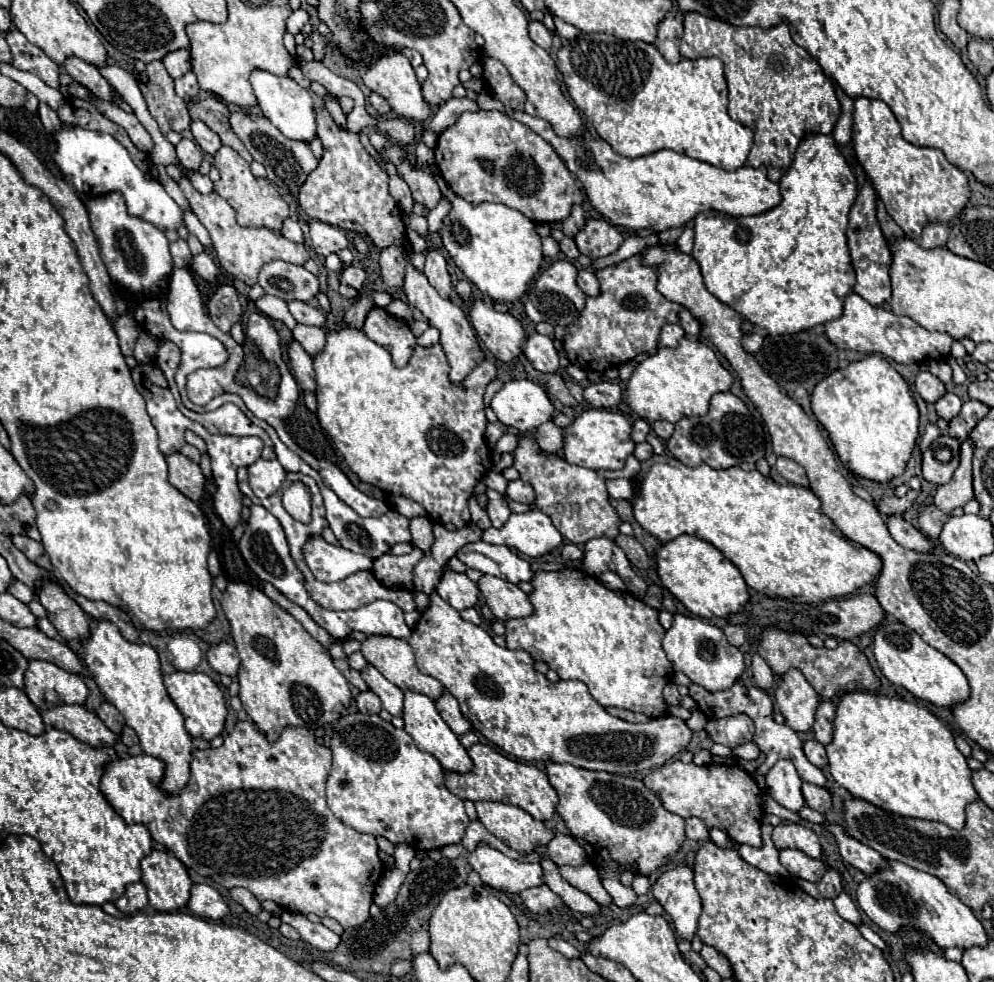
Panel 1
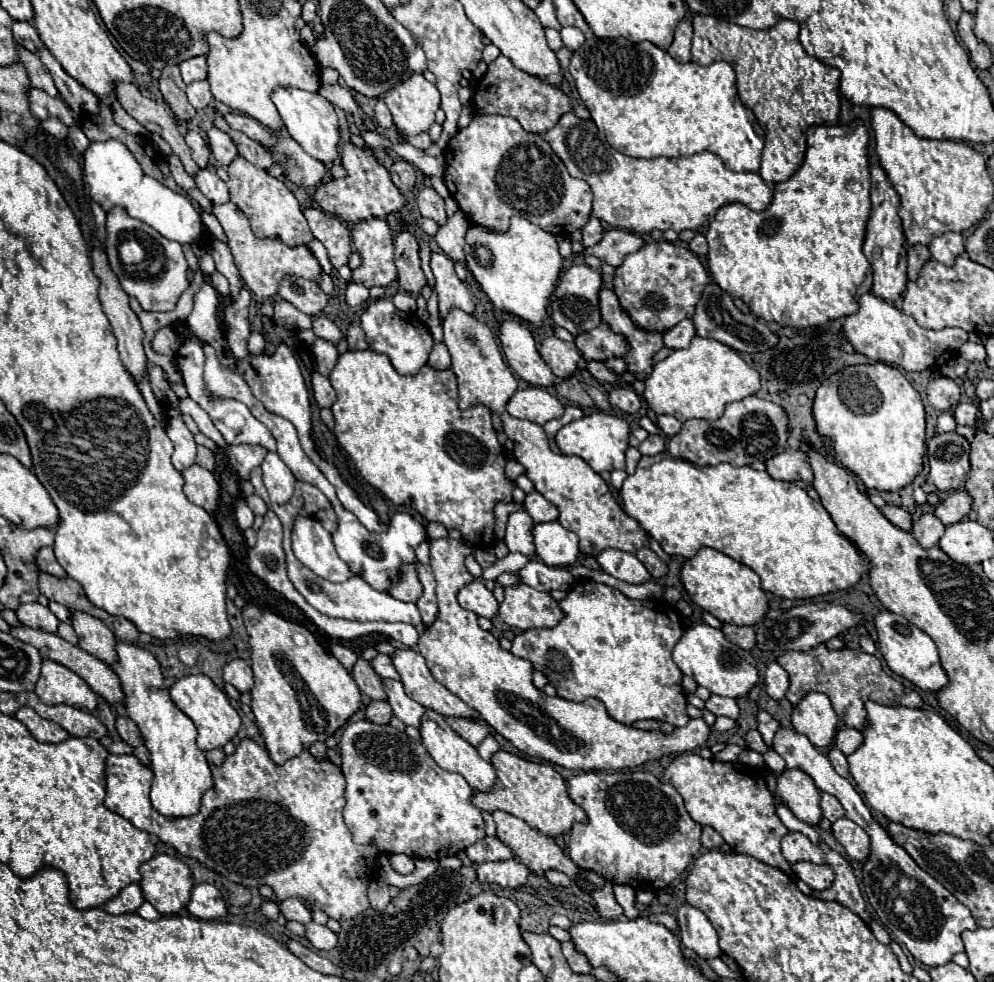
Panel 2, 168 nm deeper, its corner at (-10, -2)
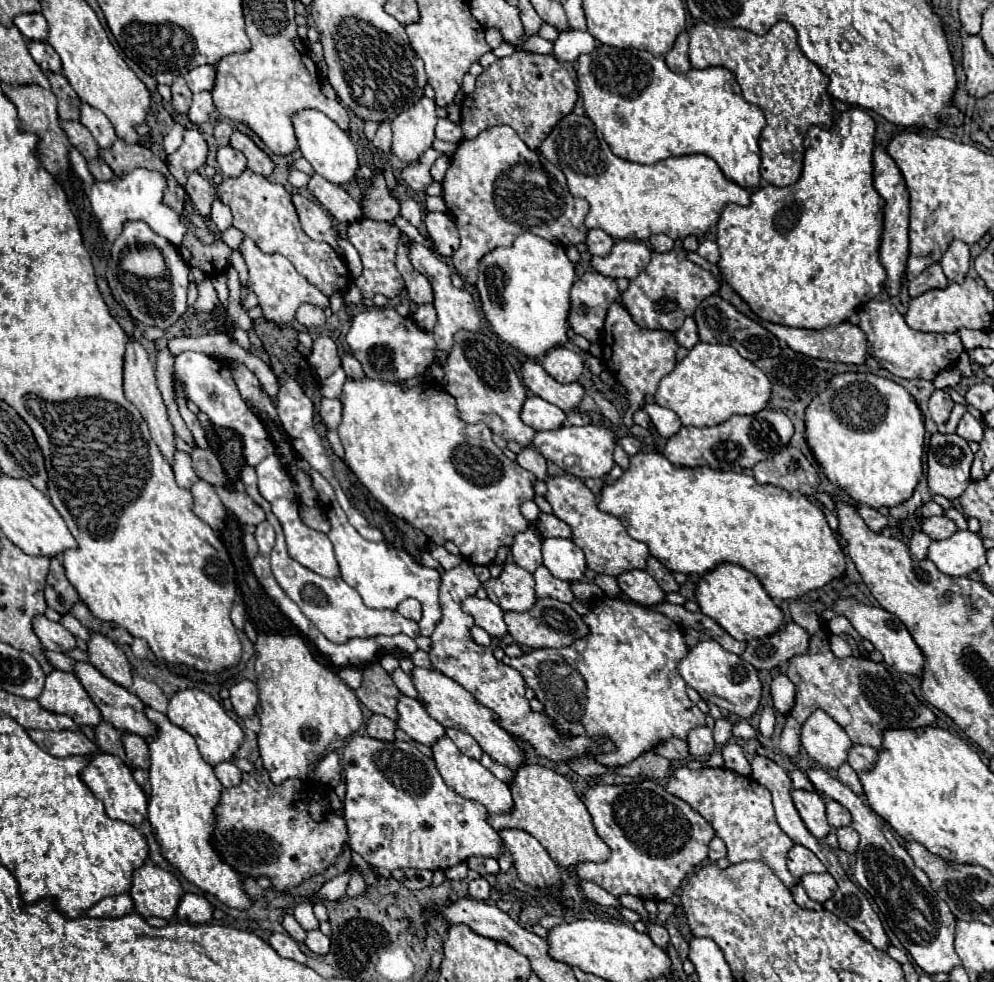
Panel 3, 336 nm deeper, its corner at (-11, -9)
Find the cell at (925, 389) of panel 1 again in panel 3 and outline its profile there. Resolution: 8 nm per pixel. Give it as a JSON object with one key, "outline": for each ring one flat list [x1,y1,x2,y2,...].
{"outline":[[934,391,930,401,928,401,928,407,930,407,930,415,932,419,938,423,938,425,944,425,948,421,948,415,954,407,954,401,944,393,944,391]]}

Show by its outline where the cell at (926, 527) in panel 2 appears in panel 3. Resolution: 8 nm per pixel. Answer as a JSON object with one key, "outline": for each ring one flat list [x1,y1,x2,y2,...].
{"outline":[[916,529,914,533,912,533,912,539,910,539,910,543,908,543,908,549,910,549,910,555,914,557,914,559,924,559,926,557,926,553,928,553,928,545,930,545,930,537,928,535,924,535,920,529]]}

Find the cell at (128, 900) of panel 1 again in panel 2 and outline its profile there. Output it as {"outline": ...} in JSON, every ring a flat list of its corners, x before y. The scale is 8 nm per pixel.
{"outline":[[129,884,127,888,121,890,121,894,113,900,109,900,103,908,109,914,127,914,127,912,135,912,141,904,145,902,143,898,143,890,139,884]]}

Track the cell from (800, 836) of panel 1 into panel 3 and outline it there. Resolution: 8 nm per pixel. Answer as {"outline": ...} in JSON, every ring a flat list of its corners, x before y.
{"outline":[[794,845,788,851,788,869,796,877,796,881,802,879,806,873,824,873,826,867,820,863,820,859,806,847]]}

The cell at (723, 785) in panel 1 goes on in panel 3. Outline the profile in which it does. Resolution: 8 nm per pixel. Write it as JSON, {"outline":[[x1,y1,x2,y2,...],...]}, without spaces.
{"outline":[[678,767,672,773,666,789,672,795,686,801,694,811,698,811,706,821,714,825,716,835,728,847,730,863,740,863,748,859,764,861,788,889,796,885,796,879,790,875,786,867,786,853,794,845,794,841,778,827,774,817,772,797,764,785,758,785,754,779,738,775,726,767,720,769,704,767,698,771,692,771,688,767]]}

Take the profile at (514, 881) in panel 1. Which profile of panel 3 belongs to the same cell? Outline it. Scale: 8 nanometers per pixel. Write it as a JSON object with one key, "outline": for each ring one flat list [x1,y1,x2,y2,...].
{"outline":[[478,877,474,881,468,883,468,893,472,899,478,899,478,901,484,901,488,899,488,893,490,893,490,883,484,879,484,877]]}

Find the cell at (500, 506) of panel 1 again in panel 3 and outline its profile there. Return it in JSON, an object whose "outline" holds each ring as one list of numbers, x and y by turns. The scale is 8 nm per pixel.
{"outline":[[532,527,524,533,518,533,514,539,514,545,512,545,512,555,514,555,516,565,534,573,542,565,540,547,542,547,542,543,538,539,538,533]]}

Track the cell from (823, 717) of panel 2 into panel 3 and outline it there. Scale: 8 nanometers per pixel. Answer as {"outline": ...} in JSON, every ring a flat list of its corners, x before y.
{"outline":[[814,711,808,717,808,721,804,723,804,727,802,727,802,747,824,769,836,771,838,765,844,765,846,763,846,757,848,757,848,751,850,751,852,745,854,743,850,741,850,737,846,735,846,731,830,715,826,715,824,711]]}

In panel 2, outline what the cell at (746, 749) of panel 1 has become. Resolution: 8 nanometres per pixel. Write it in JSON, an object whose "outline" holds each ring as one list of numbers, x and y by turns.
{"outline":[[769,750,769,752,765,752,763,754,763,760,765,760,765,766,769,768,769,770,773,770,773,772,783,772,785,770,785,760,775,752,775,750]]}

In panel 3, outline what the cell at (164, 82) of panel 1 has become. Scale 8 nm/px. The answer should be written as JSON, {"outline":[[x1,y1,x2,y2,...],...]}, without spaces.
{"outline":[[176,77,174,85,172,85,172,107,178,113,188,113,192,103,192,91,188,89,184,77]]}

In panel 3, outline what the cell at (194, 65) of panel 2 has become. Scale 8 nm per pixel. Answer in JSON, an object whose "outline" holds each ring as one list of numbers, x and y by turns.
{"outline":[[214,65,194,67,190,73,186,73,184,79,186,79,186,83,188,83,192,93,212,91,214,89,214,81,216,81,216,67]]}

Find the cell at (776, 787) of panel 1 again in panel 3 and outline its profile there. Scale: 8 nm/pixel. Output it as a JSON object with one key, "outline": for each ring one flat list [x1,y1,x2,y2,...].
{"outline":[[794,789,792,799,794,799,794,805,796,805,804,825,808,827,808,831,816,839,824,839,830,833,830,823,826,821,826,805,824,805,822,797,818,793]]}

